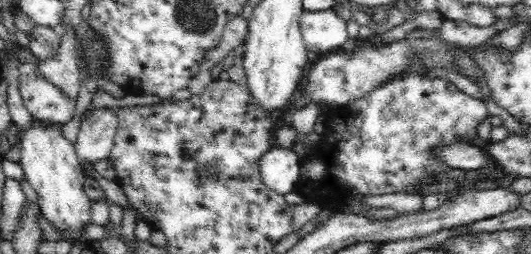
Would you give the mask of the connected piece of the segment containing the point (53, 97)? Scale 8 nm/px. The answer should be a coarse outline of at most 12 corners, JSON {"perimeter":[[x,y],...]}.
{"perimeter":[[16,51],[19,91],[41,122],[70,122],[76,100],[43,80],[41,60]]}

